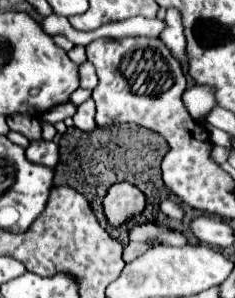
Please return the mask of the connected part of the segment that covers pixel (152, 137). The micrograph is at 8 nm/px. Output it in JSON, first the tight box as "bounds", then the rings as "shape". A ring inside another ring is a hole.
{"bounds":[55,124,169,224],"shape":[[[111,124],[107,128],[95,128],[93,132],[69,128],[59,142],[61,162],[55,168],[55,186],[71,186],[79,190],[91,202],[97,220],[103,224],[105,214],[99,202],[103,202],[103,194],[115,182],[129,180],[131,184],[141,186],[149,198],[149,206],[153,206],[153,200],[163,192],[163,188],[159,188],[163,186],[161,160],[167,150],[169,146],[163,136],[137,124]]]}

